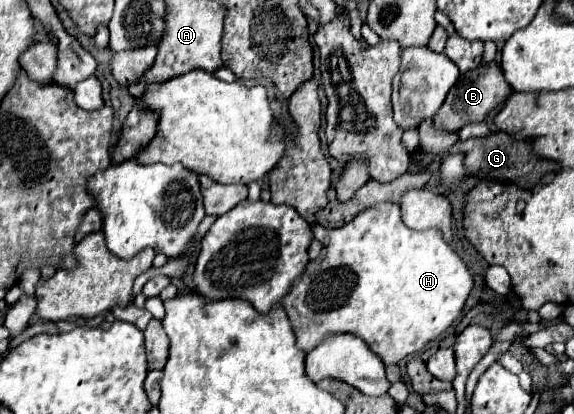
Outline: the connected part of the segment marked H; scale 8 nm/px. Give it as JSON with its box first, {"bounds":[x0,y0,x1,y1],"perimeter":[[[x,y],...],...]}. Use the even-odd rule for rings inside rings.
{"bounds":[283,203,473,365],"perimeter":[[[395,203],[373,205],[339,229],[313,225],[313,233],[323,249],[315,261],[307,263],[301,279],[295,281],[293,289],[283,297],[283,307],[297,335],[297,347],[303,353],[309,353],[329,335],[353,333],[361,337],[385,365],[397,365],[403,357],[421,351],[431,339],[439,337],[461,315],[473,289],[469,269],[443,239],[441,231],[411,231],[401,221],[401,211]]]}

